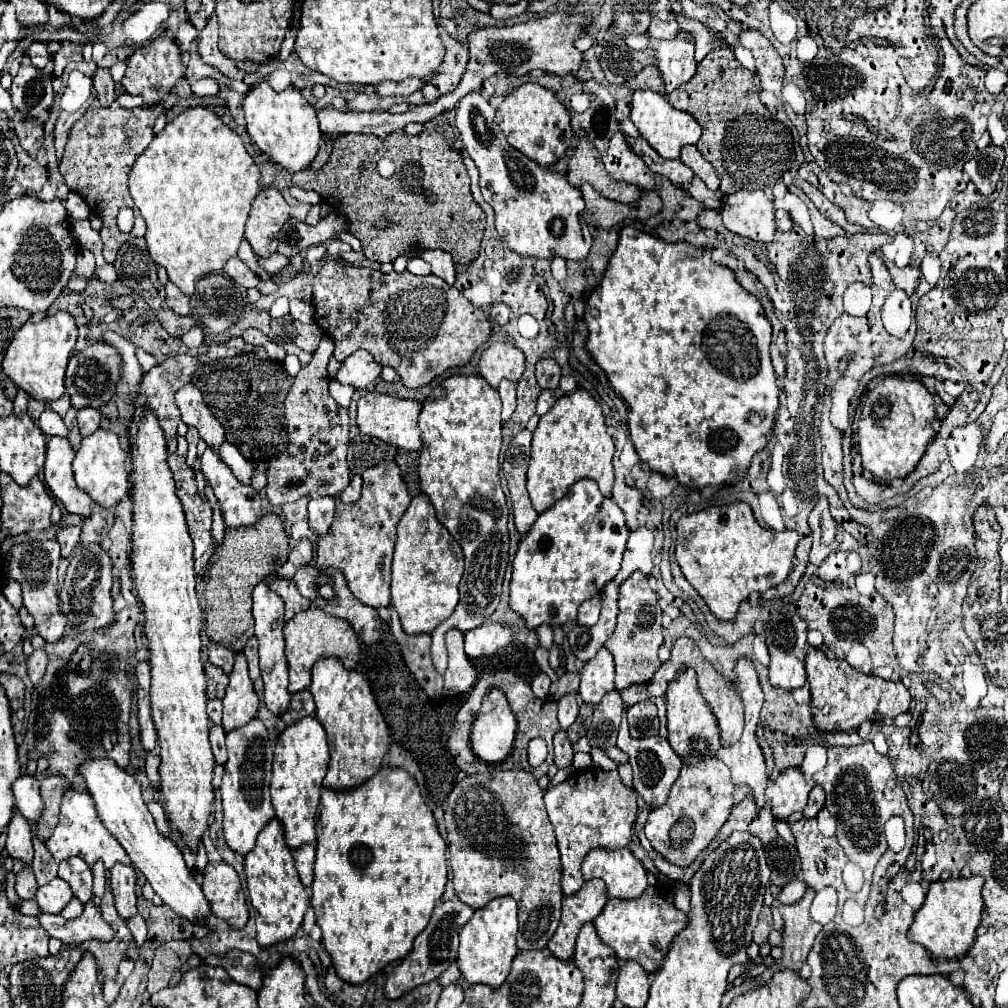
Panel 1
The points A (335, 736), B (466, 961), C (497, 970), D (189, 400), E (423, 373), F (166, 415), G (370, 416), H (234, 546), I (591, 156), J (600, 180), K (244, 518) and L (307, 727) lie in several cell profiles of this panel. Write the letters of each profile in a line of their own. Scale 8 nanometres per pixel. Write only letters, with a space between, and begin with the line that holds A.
A
B C
D
E
F
G
H
I J
K
L

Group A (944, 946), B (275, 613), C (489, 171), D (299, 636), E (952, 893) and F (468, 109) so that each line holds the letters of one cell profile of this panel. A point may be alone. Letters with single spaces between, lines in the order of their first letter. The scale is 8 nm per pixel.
A E
B
C F
D

